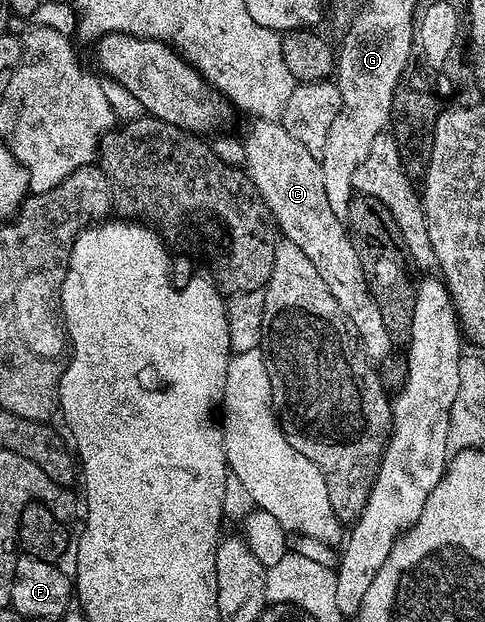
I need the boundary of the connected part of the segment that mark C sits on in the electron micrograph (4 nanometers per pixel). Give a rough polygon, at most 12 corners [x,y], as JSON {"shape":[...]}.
{"shape":[[251,120],[244,166],[373,364],[394,341],[317,156]]}

